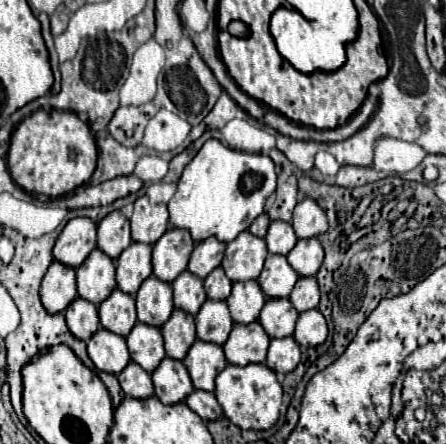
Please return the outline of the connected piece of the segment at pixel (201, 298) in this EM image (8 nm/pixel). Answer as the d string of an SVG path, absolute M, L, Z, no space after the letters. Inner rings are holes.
M183 271L173 281L173 299L175 299L175 309L181 309L189 315L197 315L201 305L207 301L203 281L193 273Z

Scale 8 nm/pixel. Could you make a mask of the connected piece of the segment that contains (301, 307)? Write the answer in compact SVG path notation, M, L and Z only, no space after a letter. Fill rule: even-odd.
M301 277L291 295L289 295L289 301L293 303L293 307L303 313L303 311L309 311L309 309L317 309L319 305L319 287L317 287L317 279L315 277Z

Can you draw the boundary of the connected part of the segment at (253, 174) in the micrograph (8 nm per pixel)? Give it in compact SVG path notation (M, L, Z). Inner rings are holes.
M209 139L185 167L177 183L177 191L167 205L169 227L187 229L195 243L209 237L229 243L265 213L265 201L275 191L275 181L277 175L271 157L235 151L217 139Z

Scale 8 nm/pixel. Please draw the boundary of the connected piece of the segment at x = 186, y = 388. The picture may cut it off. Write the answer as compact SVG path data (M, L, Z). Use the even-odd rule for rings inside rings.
M169 357L161 361L151 377L155 385L155 395L163 405L177 405L195 391L185 365Z

